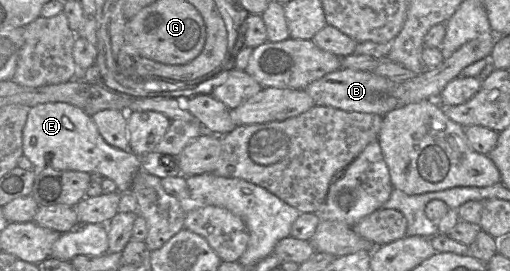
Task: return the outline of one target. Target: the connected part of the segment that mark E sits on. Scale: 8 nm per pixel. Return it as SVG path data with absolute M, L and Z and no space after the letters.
M44 103L30 108L23 129L22 149L35 170L53 168L99 173L113 180L120 193L131 190L132 182L141 170L141 157L129 149L120 150L108 144L91 116L69 103Z

